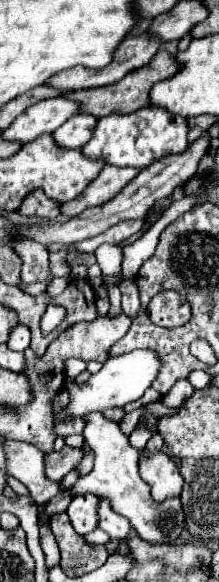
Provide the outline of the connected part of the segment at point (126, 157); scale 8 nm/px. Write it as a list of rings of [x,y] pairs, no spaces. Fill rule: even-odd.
[[[146,106],[132,114],[110,114],[100,118],[92,138],[82,146],[82,154],[90,160],[102,160],[104,164],[112,166],[132,166],[132,168],[148,168],[152,162],[168,156],[168,154],[182,154],[188,148],[186,142],[188,126],[186,120],[180,116],[172,116],[164,108]]]

